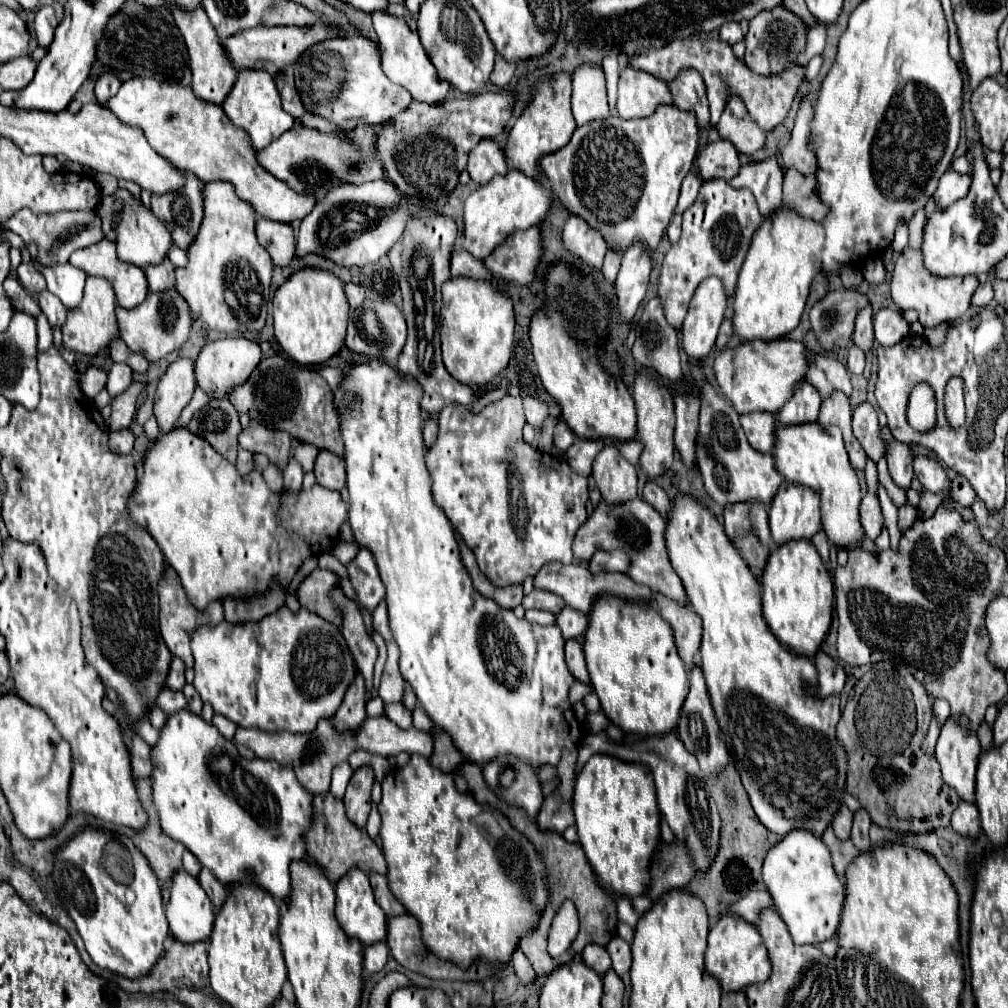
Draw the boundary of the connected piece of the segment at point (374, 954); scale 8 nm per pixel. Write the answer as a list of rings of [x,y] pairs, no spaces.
[[[384,942],[366,946],[364,948],[364,974],[380,972],[386,966],[388,954],[390,954],[390,950],[388,950],[388,946]]]

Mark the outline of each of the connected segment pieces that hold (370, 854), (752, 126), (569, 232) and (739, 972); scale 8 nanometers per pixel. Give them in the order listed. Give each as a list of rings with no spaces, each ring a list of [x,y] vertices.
[[[332,794],[314,796],[314,800],[312,800],[312,822],[310,822],[310,828],[308,828],[304,842],[306,842],[306,856],[310,860],[312,858],[318,860],[318,864],[324,868],[330,882],[338,882],[338,878],[342,878],[342,874],[346,874],[346,870],[356,868],[356,866],[364,872],[386,874],[386,860],[380,854],[378,846],[366,834],[362,834],[360,828],[356,828],[346,818],[344,802],[334,798]]]
[[[736,94],[728,96],[726,108],[716,130],[722,140],[730,140],[736,146],[736,150],[744,154],[754,154],[762,148],[766,140],[766,132],[758,128],[758,124],[746,110],[746,104]]]
[[[572,214],[564,226],[562,240],[566,248],[578,256],[580,266],[592,266],[592,268],[602,266],[608,250],[606,240],[584,218],[578,218],[576,214]]]
[[[722,916],[720,922],[710,928],[704,966],[706,972],[720,982],[722,992],[738,992],[748,984],[764,982],[770,976],[770,958],[756,928],[732,916]]]

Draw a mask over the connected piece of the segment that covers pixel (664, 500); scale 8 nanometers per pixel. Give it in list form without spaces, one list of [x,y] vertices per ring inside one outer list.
[[[646,482],[644,490],[642,490],[642,496],[644,496],[644,500],[646,500],[648,504],[652,504],[662,516],[666,516],[666,514],[670,512],[670,498],[666,496],[666,492],[664,492],[658,484]]]

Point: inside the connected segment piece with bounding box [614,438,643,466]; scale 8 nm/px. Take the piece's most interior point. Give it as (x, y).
(631, 450)

